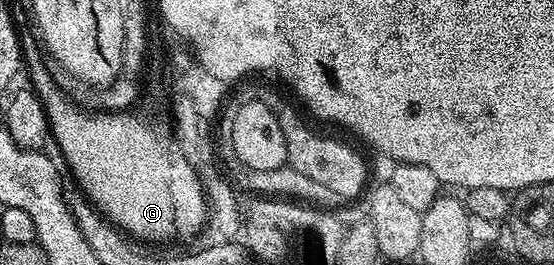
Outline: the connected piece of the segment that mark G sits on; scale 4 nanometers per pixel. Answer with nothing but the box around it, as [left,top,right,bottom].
[19,30,194,243]

